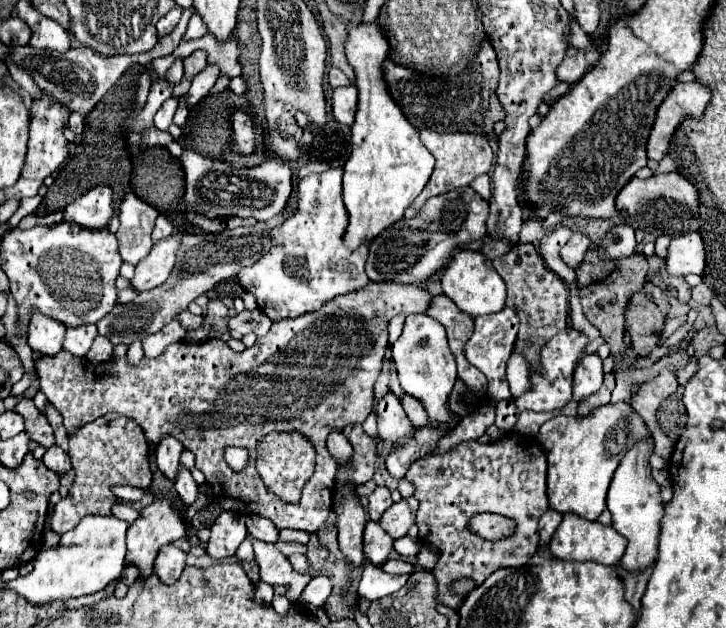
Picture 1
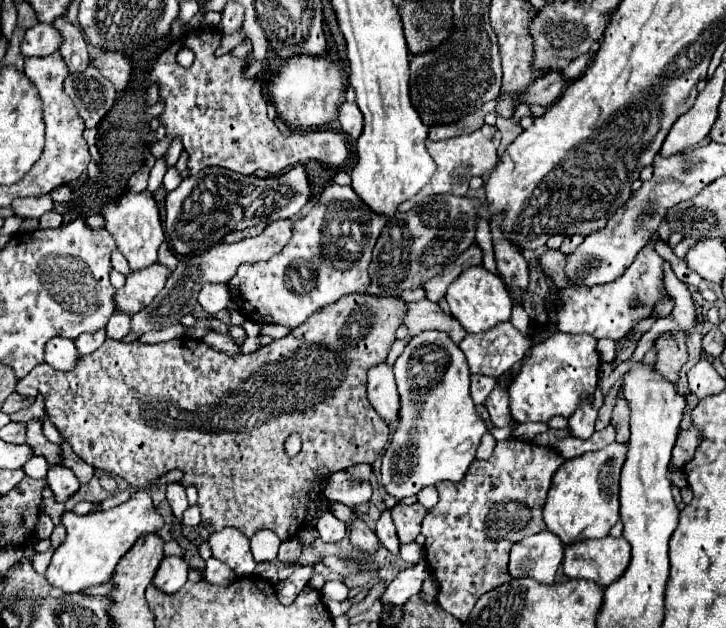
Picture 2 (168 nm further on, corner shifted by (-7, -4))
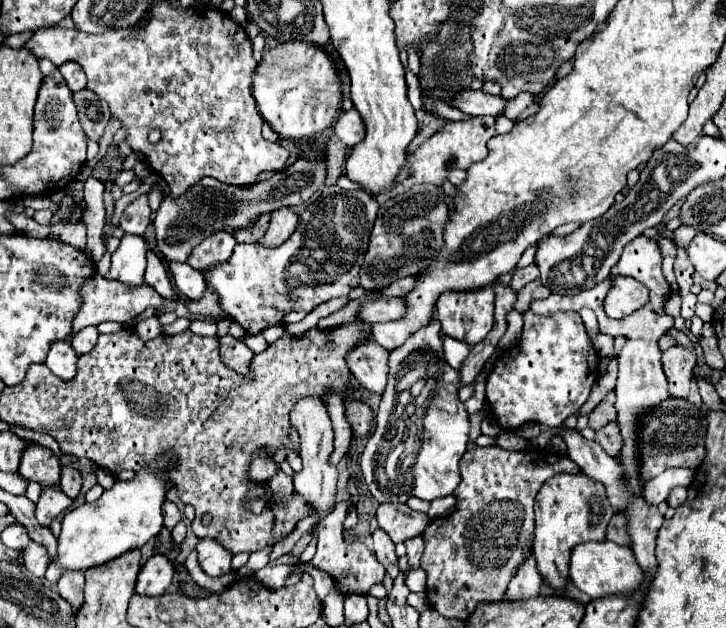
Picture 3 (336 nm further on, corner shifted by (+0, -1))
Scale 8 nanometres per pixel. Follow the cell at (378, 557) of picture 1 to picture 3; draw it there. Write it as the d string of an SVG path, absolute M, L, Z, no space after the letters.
M306 397L302 401L298 401L290 413L290 423L292 427L298 431L298 439L300 439L300 457L304 461L304 469L300 473L294 473L294 487L296 493L304 497L304 501L310 505L312 513L300 521L300 525L296 527L296 535L300 531L310 533L312 527L316 525L316 513L330 513L334 509L336 503L336 481L338 481L338 471L336 467L328 465L328 457L332 455L332 441L334 441L334 431L332 431L332 421L328 417L326 407L322 405L322 401L318 397Z

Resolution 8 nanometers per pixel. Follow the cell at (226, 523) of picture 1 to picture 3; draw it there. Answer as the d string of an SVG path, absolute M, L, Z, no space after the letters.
M208 537L200 539L196 545L196 551L198 551L200 567L208 575L216 577L216 575L232 573L232 553L224 545L218 545L218 541Z

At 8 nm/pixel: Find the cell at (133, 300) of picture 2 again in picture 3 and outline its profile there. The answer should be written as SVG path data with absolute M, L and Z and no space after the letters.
M94 275L86 279L82 287L82 307L74 319L74 333L88 327L88 325L98 325L102 321L118 321L118 323L128 323L136 315L140 315L148 307L160 307L162 297L156 293L156 289L148 283L138 285L138 289L130 289L130 285L122 285L122 281L106 281L106 277Z

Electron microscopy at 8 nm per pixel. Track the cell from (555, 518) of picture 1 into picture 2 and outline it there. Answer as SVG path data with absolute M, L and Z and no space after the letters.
M549 530L527 536L511 548L509 574L513 578L533 578L541 584L553 584L555 572L563 560L563 546Z

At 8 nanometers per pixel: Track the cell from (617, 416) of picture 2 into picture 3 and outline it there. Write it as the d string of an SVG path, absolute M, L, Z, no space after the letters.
M610 421L606 427L602 427L600 431L596 431L594 441L612 457L618 457L620 449L622 449L622 437L620 437L620 429L616 421Z

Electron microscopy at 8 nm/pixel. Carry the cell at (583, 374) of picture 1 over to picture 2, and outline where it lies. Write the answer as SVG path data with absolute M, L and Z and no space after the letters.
M583 400L581 408L577 408L573 418L569 418L569 426L567 426L569 436L587 440L595 432L595 420L597 420L597 410L593 408L593 404L585 404Z

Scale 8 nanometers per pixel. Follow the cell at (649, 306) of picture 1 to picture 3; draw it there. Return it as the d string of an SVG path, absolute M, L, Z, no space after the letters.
M670 347L662 351L662 365L668 377L668 389L674 397L688 395L694 363L696 363L696 355L682 347Z

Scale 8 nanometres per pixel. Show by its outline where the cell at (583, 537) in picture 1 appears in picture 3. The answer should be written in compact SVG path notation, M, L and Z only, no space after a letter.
M592 541L592 543L580 543L572 549L568 577L580 591L596 599L596 597L606 597L614 593L630 593L642 581L642 571L630 547L624 547L612 541Z

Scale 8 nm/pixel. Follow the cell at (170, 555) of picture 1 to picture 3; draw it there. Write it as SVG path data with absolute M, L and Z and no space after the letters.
M156 553L140 569L136 593L138 595L162 595L174 577L174 565L168 557Z

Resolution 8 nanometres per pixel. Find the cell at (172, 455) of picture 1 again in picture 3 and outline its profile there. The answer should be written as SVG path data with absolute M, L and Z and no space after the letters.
M170 499L164 501L164 505L162 505L162 513L164 513L164 527L168 527L168 529L174 529L174 525L182 519L180 509L178 509L176 503L172 503Z

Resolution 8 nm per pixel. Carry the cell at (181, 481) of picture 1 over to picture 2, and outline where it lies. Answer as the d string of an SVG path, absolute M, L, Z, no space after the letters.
M197 506L187 508L181 522L183 522L185 526L199 526L199 522L201 522L201 512L199 512L199 508L197 508Z

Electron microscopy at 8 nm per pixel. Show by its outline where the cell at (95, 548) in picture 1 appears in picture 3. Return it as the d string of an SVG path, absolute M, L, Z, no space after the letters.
M158 459L152 467L136 471L132 481L116 481L98 501L84 503L66 513L58 537L58 557L50 563L44 575L46 581L58 583L66 571L88 571L90 567L104 565L130 549L140 549L150 537L158 535L162 529L160 507L166 499L166 481L158 477L156 469L162 469L164 465L166 461Z

